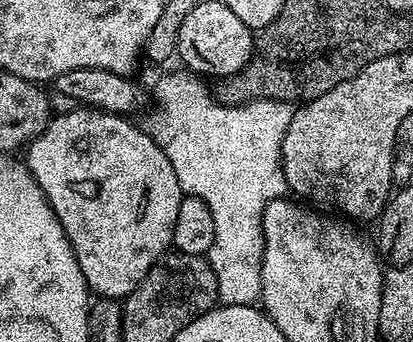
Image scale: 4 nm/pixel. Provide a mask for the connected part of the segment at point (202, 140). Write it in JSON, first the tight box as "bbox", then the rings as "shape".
{"bbox":[147,71,294,305],"shape":[[[180,71],[181,73],[169,73],[166,77],[161,77],[157,81],[157,90],[154,91],[153,97],[157,100],[157,110],[149,117],[147,132],[149,138],[156,143],[163,155],[171,162],[171,167],[175,167],[175,179],[179,179],[179,187],[182,194],[186,197],[198,197],[211,207],[211,219],[215,219],[215,243],[211,243],[207,254],[209,266],[215,271],[217,276],[217,295],[222,305],[257,305],[261,299],[261,260],[263,259],[263,231],[261,230],[261,220],[263,211],[267,203],[284,198],[287,193],[285,176],[281,170],[281,144],[283,135],[293,118],[294,106],[288,101],[247,101],[244,105],[222,105],[216,96],[204,85],[198,74],[192,71]]]}

